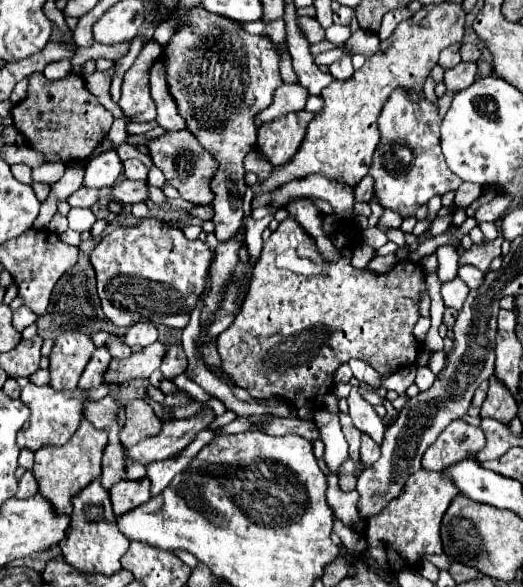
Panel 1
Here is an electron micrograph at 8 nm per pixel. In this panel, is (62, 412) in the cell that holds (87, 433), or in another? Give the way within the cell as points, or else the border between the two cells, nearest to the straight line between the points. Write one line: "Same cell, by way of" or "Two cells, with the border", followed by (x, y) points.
Two cells, with the border (35, 451), (48, 445), (59, 447), (66, 444), (77, 431), (77, 428), (79, 428), (81, 416), (84, 415)

